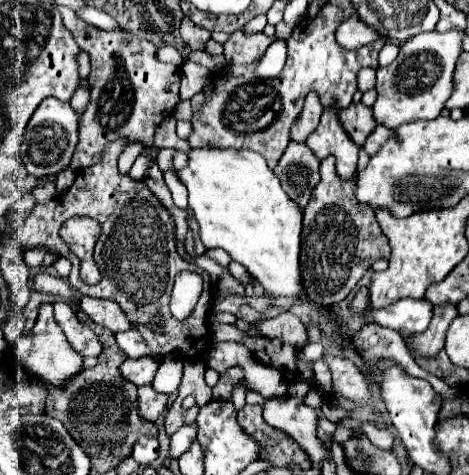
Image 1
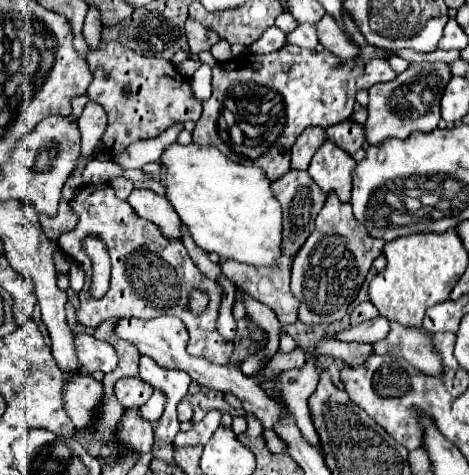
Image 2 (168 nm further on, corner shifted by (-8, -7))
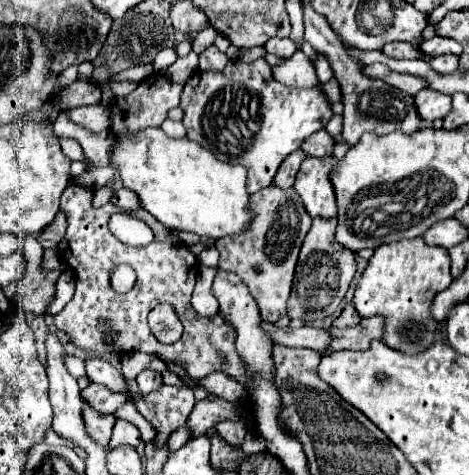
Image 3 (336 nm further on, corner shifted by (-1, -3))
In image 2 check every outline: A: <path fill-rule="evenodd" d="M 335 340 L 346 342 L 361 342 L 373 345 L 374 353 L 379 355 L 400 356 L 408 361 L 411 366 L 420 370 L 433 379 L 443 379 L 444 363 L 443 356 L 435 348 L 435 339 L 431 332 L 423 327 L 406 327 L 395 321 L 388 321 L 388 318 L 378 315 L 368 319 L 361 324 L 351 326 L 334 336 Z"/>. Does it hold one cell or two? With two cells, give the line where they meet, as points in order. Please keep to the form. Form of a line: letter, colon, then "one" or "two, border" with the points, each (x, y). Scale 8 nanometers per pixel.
A: two, border (391, 321), (390, 330), (387, 334), (372, 344)

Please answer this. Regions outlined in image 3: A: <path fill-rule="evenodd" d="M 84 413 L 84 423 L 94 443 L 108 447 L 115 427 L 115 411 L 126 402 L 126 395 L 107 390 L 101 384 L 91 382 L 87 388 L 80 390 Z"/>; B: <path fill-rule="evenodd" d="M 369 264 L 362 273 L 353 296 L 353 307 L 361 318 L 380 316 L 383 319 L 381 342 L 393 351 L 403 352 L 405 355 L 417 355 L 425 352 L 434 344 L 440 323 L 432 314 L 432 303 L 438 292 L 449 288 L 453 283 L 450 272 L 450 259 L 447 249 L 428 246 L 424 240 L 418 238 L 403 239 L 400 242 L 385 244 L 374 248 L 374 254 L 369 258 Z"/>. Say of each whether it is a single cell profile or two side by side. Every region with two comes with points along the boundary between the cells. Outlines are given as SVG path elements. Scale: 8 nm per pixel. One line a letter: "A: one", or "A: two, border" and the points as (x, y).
A: two, border (84, 405), (86, 404), (101, 413), (112, 414)
B: one

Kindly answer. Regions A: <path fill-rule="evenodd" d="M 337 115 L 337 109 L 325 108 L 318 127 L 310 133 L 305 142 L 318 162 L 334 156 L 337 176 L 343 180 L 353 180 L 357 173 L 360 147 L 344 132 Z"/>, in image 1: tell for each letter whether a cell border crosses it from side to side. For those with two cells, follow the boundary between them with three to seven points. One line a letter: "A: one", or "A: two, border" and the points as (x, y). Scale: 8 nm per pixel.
A: one

